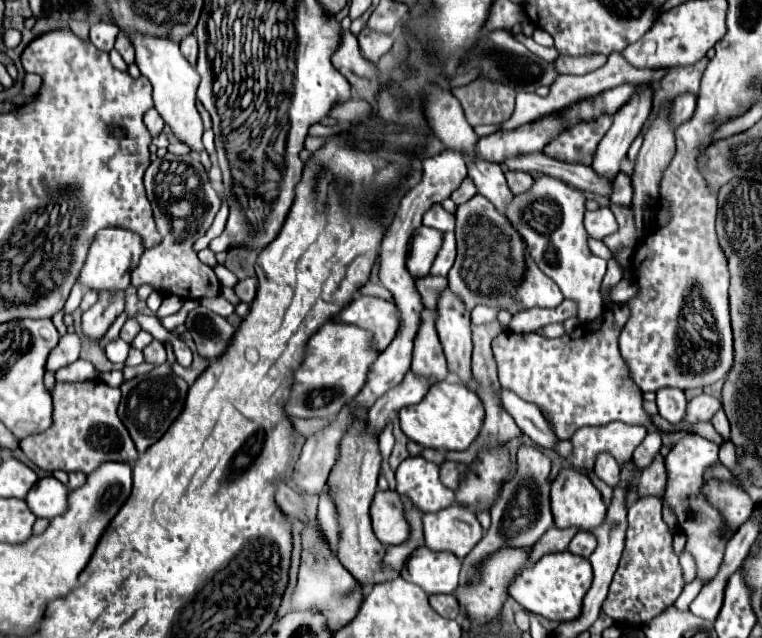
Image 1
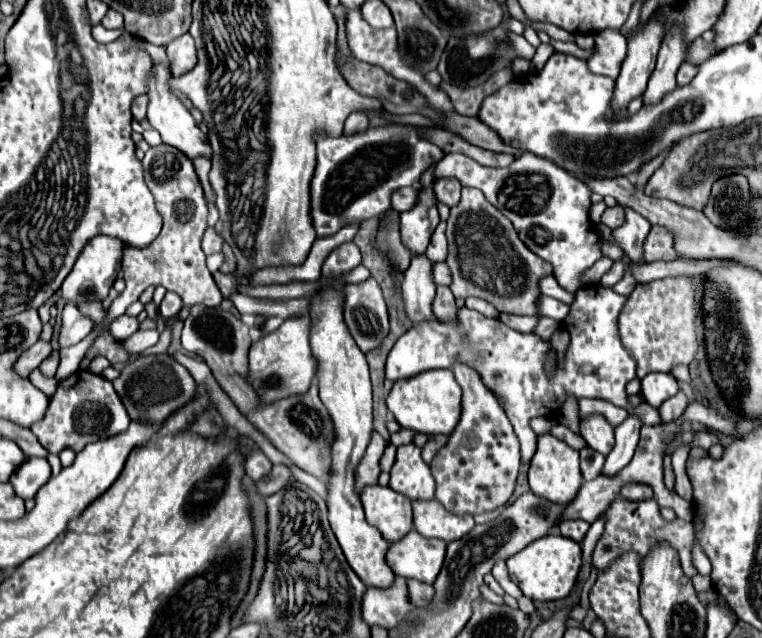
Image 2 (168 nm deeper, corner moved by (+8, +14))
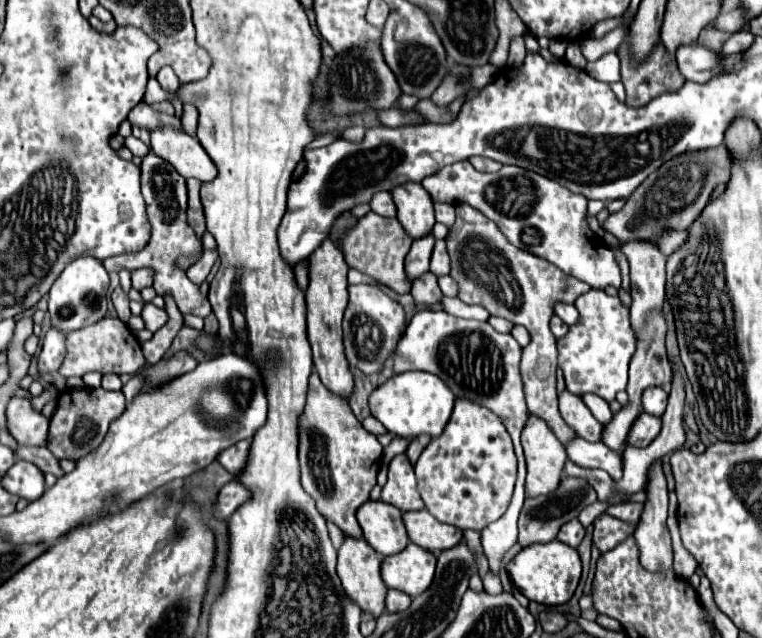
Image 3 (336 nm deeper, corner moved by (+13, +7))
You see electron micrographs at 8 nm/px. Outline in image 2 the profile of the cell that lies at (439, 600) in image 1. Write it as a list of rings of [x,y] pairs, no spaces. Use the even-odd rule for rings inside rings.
[[[406,580],[406,586],[408,586],[408,600],[414,606],[424,606],[434,596],[434,588],[430,584],[424,584],[418,580]]]

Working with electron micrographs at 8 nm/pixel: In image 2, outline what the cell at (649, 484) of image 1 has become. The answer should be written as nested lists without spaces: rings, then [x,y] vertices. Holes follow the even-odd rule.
[[[628,484],[620,490],[620,496],[626,500],[648,500],[652,498],[652,490],[646,484]]]

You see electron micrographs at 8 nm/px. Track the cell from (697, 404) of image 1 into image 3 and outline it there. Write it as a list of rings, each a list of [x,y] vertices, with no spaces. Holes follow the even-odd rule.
[[[643,413],[643,415],[639,415],[639,423],[635,423],[635,427],[631,427],[631,439],[627,439],[627,443],[639,443],[641,447],[645,447],[659,435],[661,427],[663,427],[661,417]]]

